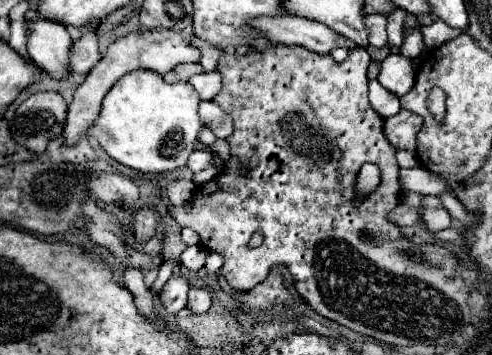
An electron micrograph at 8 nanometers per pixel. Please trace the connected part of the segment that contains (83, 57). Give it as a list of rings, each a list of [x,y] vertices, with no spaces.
[[[87,28],[83,32],[81,40],[71,46],[69,72],[71,74],[87,74],[93,68],[93,64],[97,64],[97,60],[101,60],[101,56],[99,56],[99,48],[97,48],[95,28]]]

